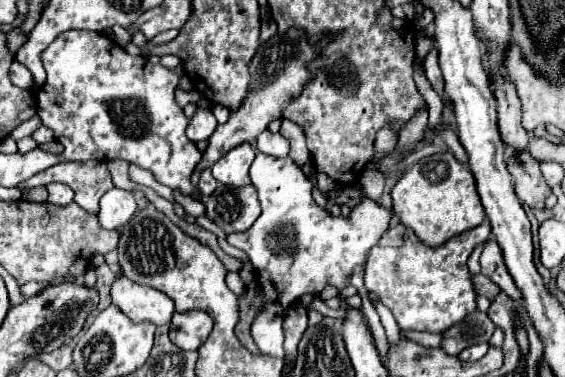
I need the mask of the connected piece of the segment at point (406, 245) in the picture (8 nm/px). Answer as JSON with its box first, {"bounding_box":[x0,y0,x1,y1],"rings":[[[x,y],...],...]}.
{"bounding_box":[365,219,491,333],"rings":[[[485,219],[479,227],[459,233],[439,247],[429,247],[409,227],[399,223],[369,251],[365,287],[379,293],[381,303],[393,313],[403,331],[443,333],[477,309],[477,291],[473,289],[467,259],[475,247],[489,239],[489,235],[491,227]]]}

